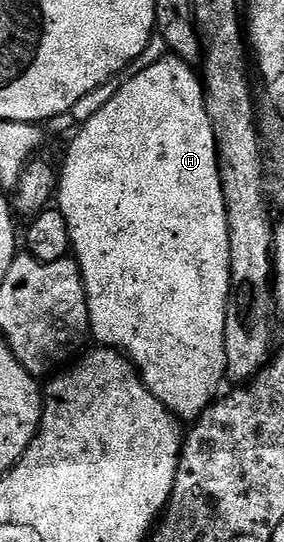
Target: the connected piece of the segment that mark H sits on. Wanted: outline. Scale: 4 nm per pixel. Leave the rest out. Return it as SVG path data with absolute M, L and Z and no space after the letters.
M174 57L166 58L149 64L132 79L124 78L124 83L84 121L83 128L72 137L71 144L67 147L67 156L63 159L63 167L61 163L61 170L57 175L57 209L65 217L65 225L69 225L71 255L81 269L94 342L96 339L96 344L122 351L135 364L136 371L143 378L143 384L153 393L153 397L160 399L171 410L172 415L180 420L194 421L203 414L206 407L216 402L215 393L225 383L227 374L225 309L231 284L229 225L221 189L215 134L205 105L200 72L190 63Z

